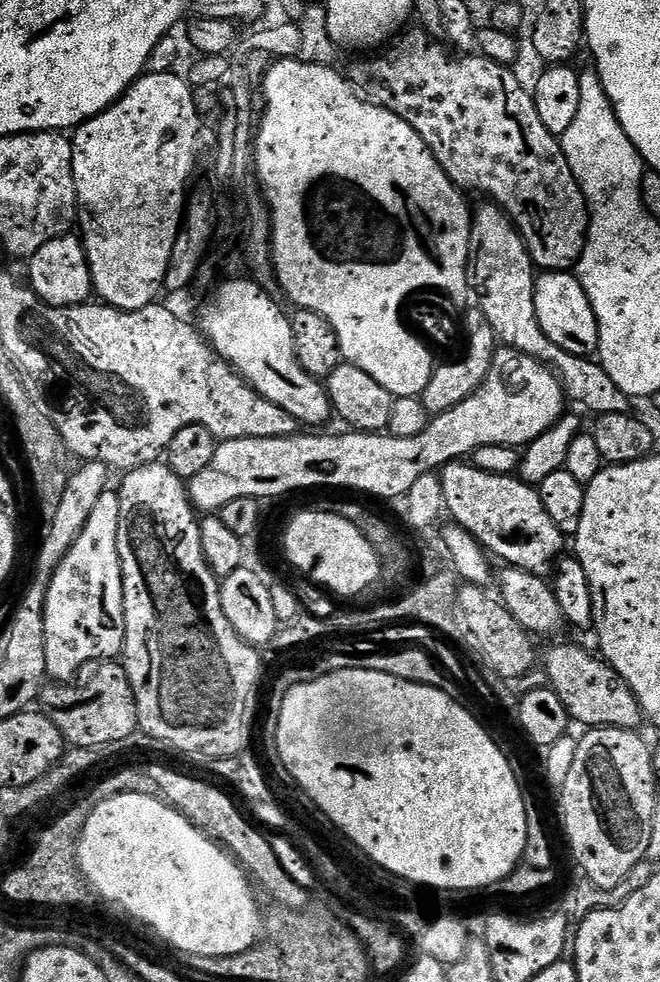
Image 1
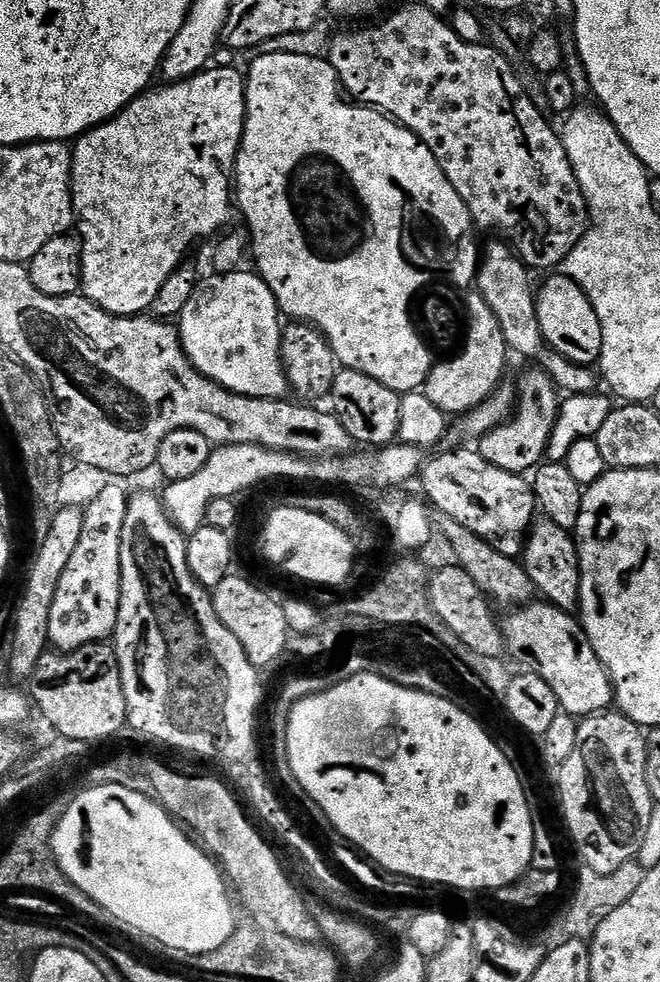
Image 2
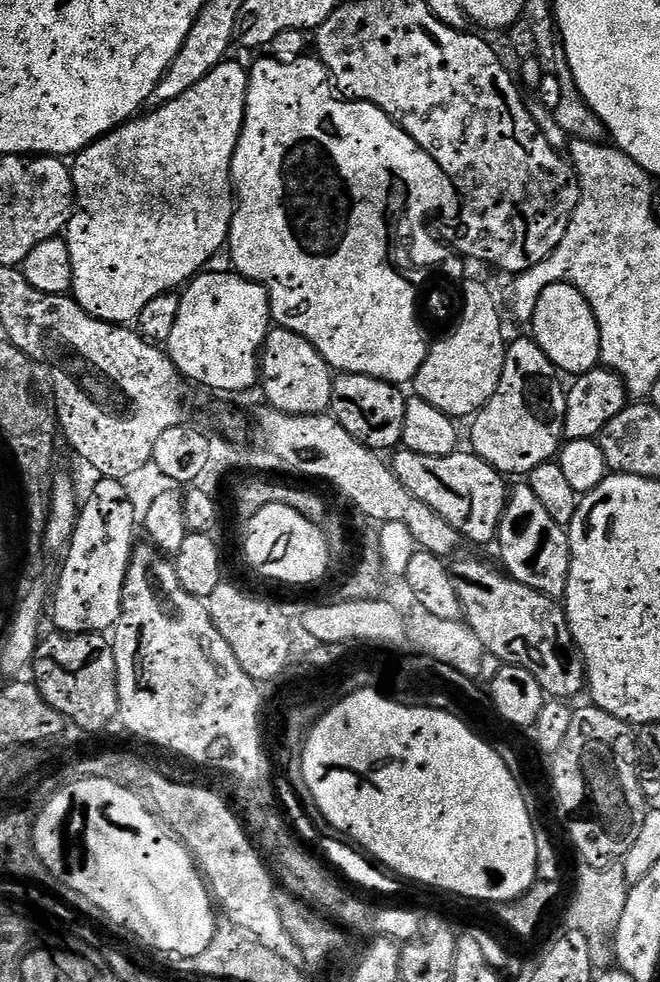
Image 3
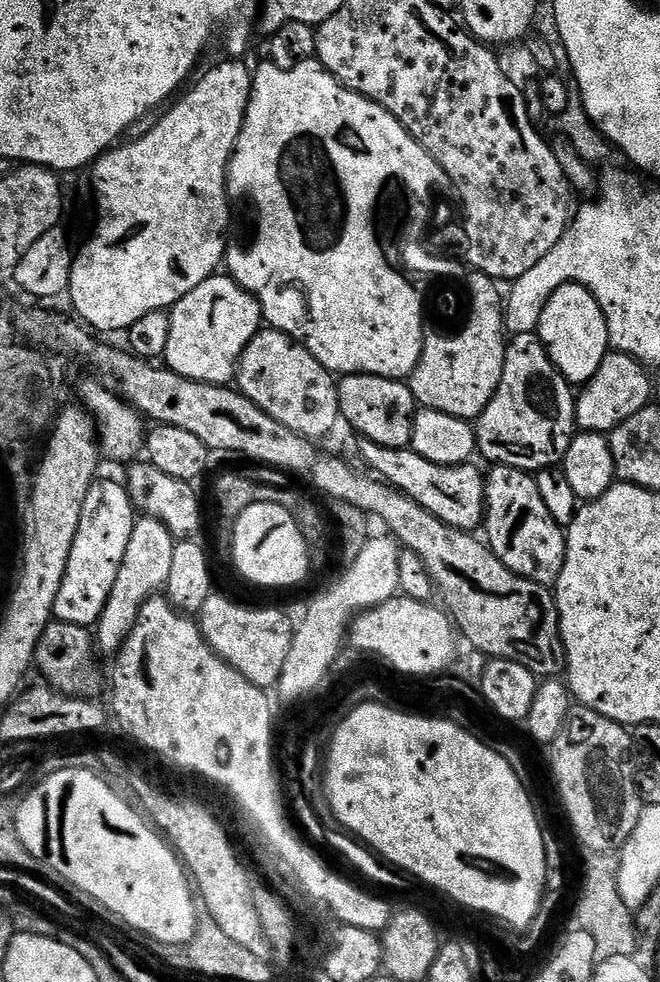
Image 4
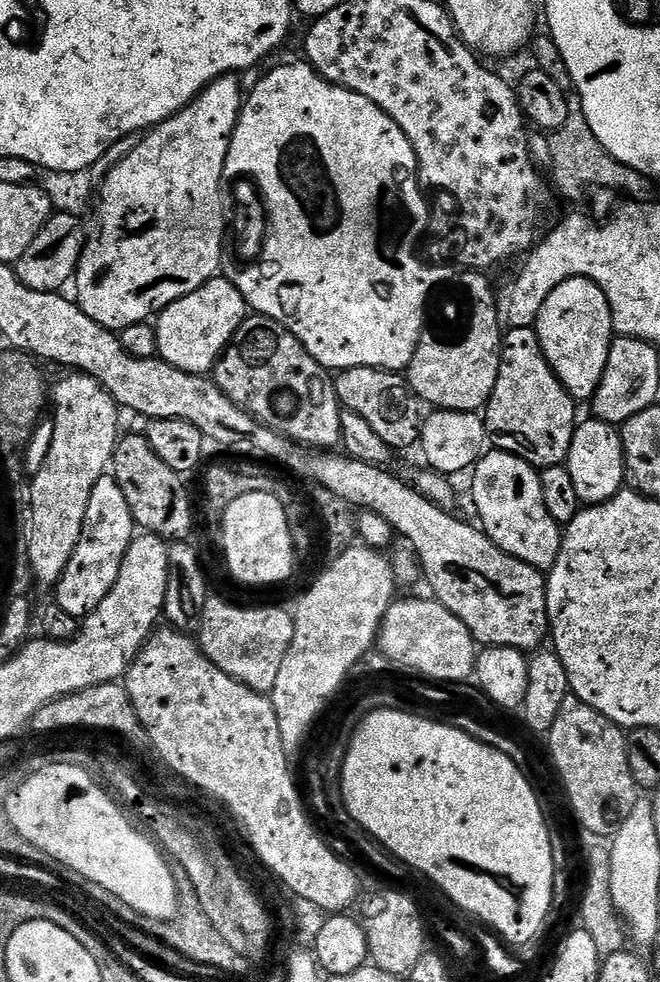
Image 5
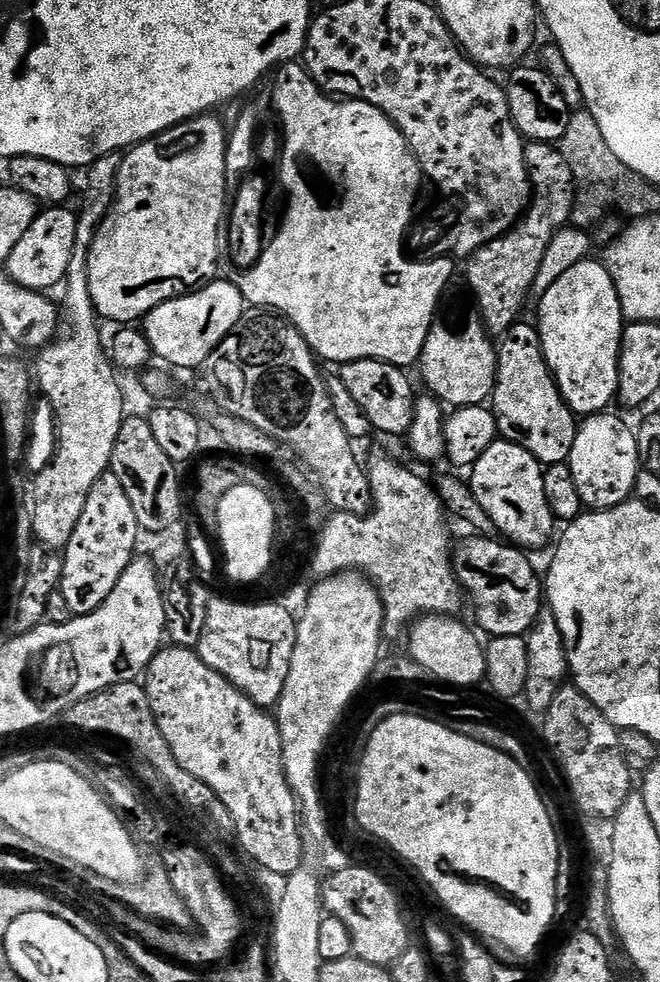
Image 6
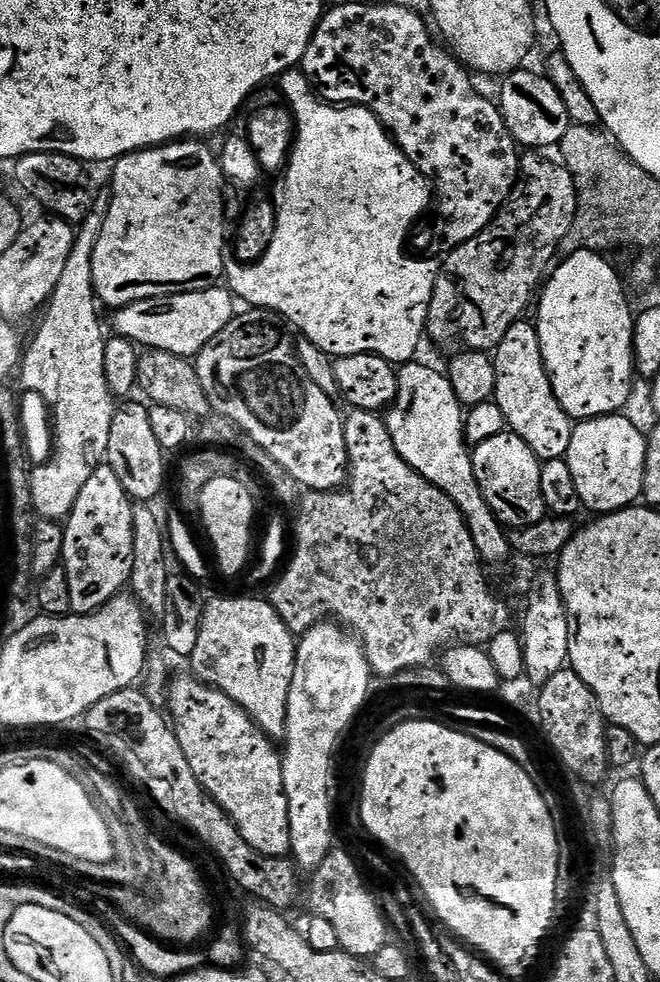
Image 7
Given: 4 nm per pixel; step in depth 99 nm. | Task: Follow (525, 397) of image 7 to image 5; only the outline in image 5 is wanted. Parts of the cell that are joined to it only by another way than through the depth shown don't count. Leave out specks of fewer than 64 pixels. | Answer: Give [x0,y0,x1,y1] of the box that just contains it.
[482,327,578,470]

